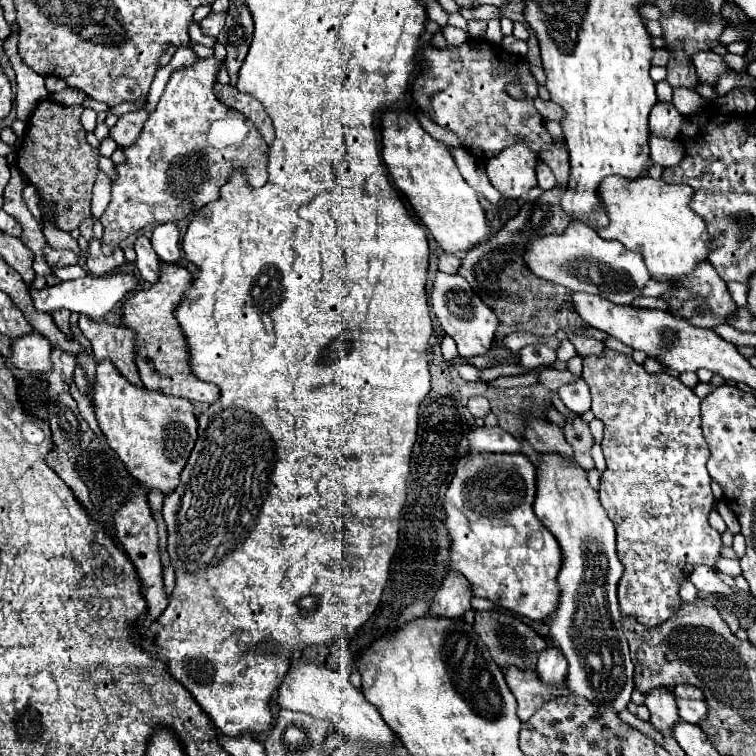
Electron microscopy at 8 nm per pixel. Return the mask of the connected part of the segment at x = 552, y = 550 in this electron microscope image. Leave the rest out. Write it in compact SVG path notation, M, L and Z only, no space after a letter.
M469 452L459 460L457 472L445 494L445 526L451 540L449 570L459 572L467 578L473 596L491 600L493 604L531 620L543 620L547 616L553 616L559 604L557 574L561 568L561 546L535 516L533 500L535 466L527 456Z

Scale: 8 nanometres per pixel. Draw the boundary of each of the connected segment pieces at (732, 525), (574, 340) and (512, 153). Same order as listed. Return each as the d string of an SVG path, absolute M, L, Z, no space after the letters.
M720 501L717 504L716 510L719 512L724 522L726 523L727 529L732 534L735 535L740 533L740 524L737 520L737 517L723 501Z
M567 336L571 340L571 344L575 346L575 350L585 358L585 356L599 356L599 352L603 352L603 342L595 340L595 338L585 338L585 336Z
M519 142L511 148L505 148L491 160L487 160L487 176L495 190L501 192L507 200L519 200L525 192L537 186L535 178L537 156Z

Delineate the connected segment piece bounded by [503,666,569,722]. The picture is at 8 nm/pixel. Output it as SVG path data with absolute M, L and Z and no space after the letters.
M509 666L503 670L503 674L505 674L505 682L507 682L509 690L517 698L517 704L519 704L517 714L519 714L521 722L527 722L545 702L549 702L553 698L549 692L567 692L569 694L567 684L561 684L559 688L551 688L545 682L541 682L535 668L521 670L517 666Z

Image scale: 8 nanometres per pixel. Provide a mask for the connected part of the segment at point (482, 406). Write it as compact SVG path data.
M471 396L467 408L469 408L469 412L471 412L473 416L483 418L483 416L489 414L489 400L483 398L483 396Z

